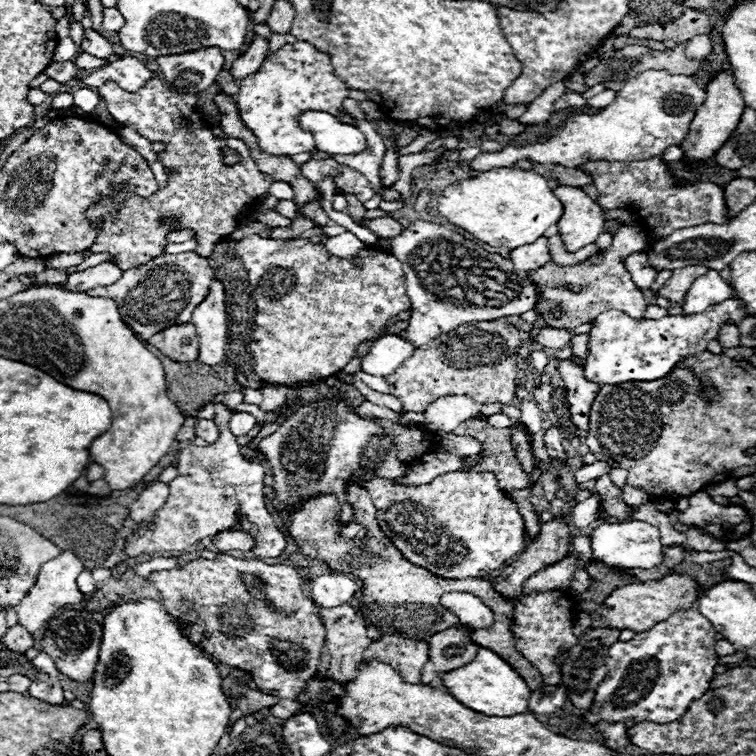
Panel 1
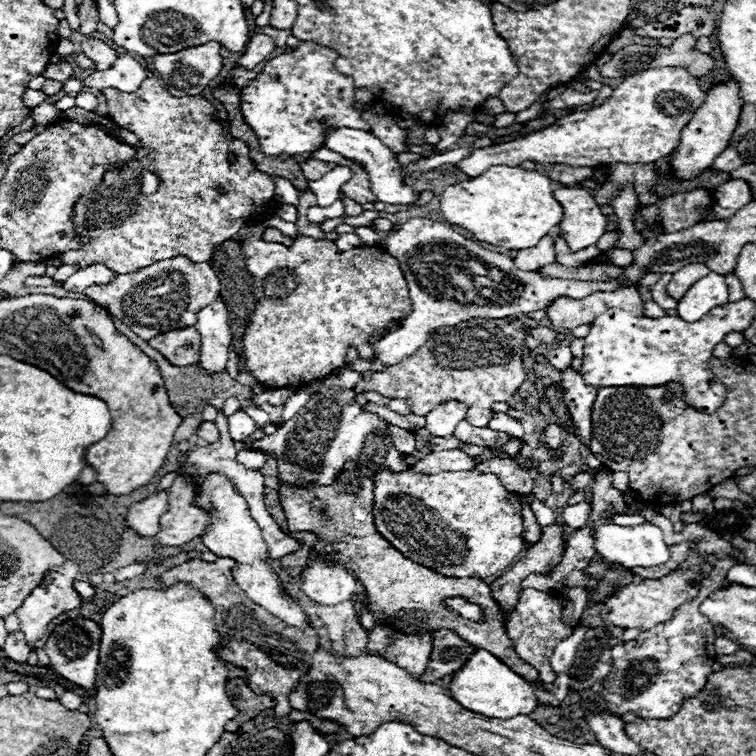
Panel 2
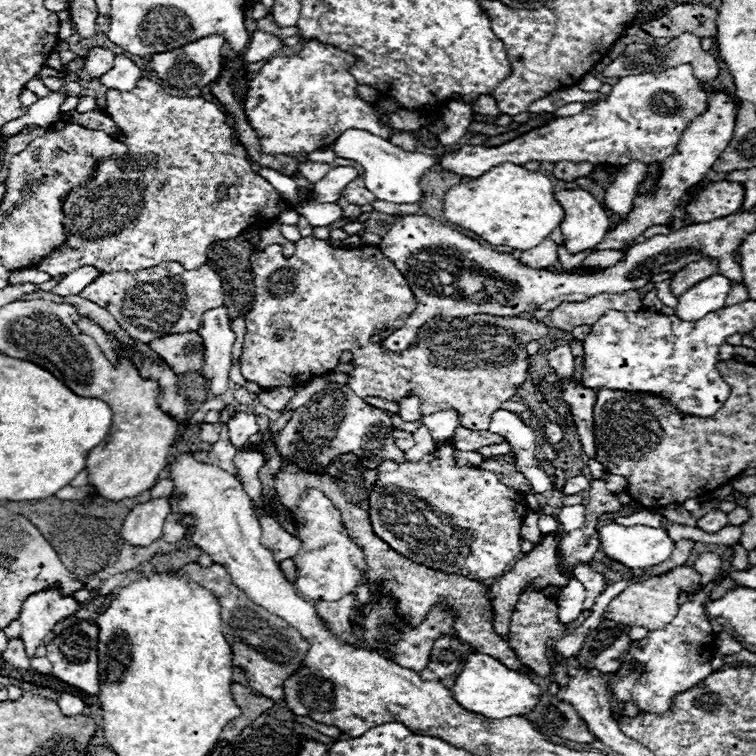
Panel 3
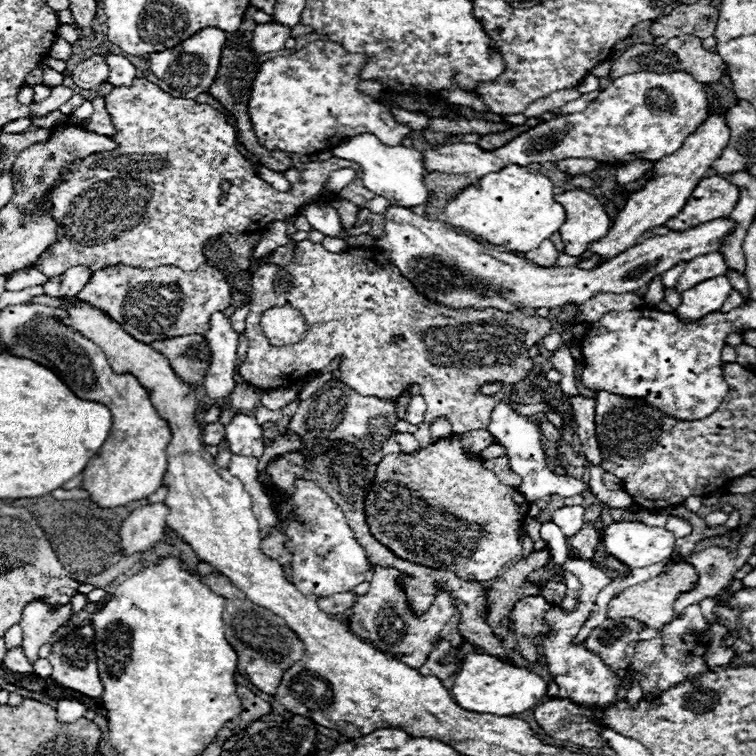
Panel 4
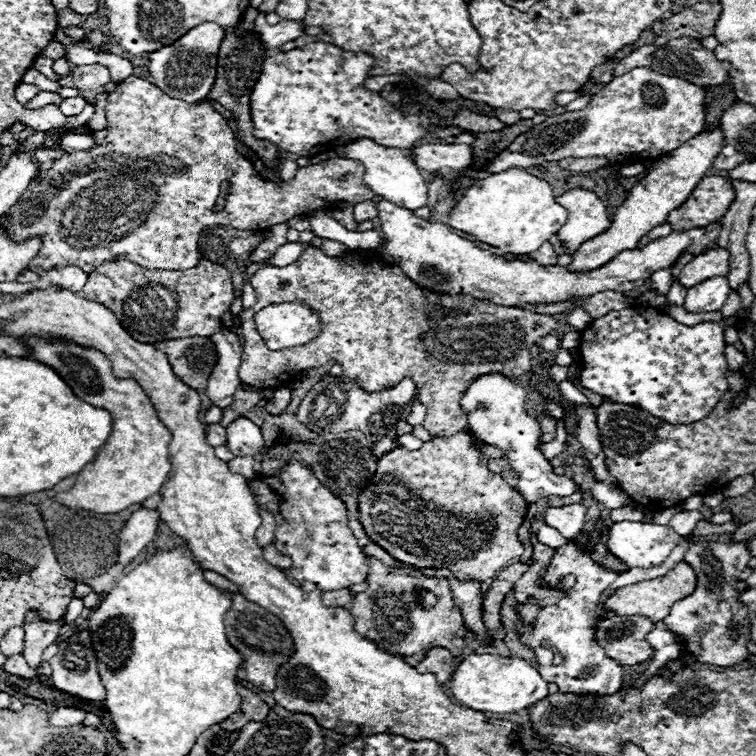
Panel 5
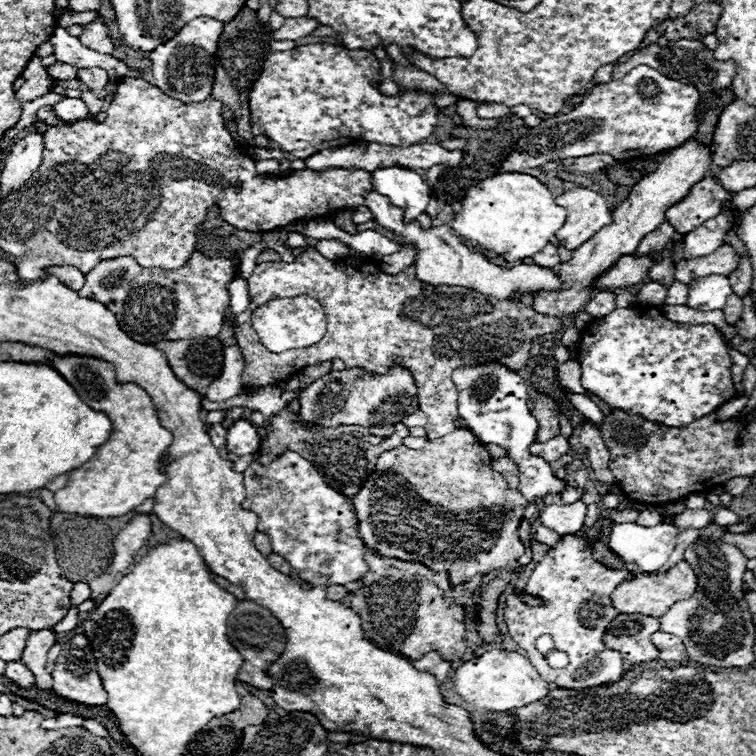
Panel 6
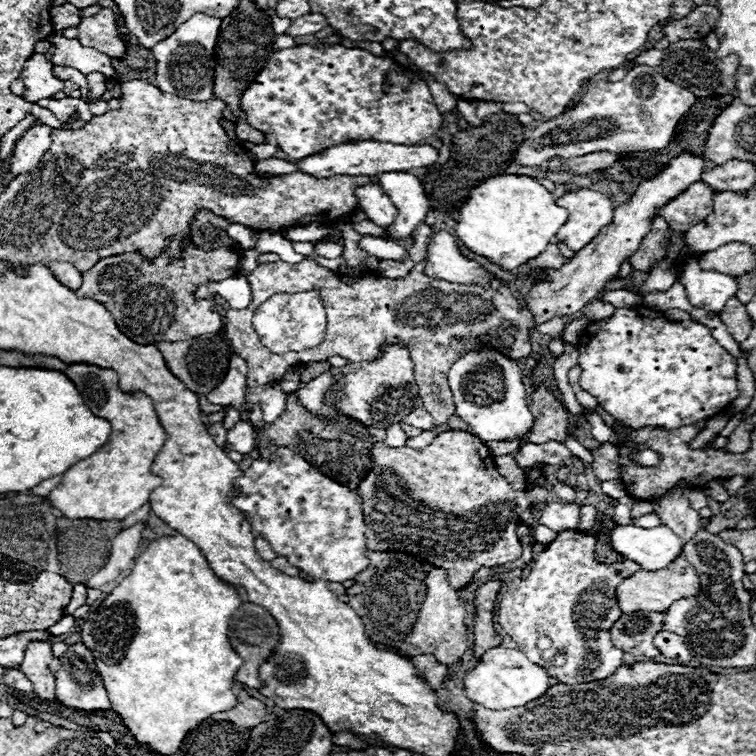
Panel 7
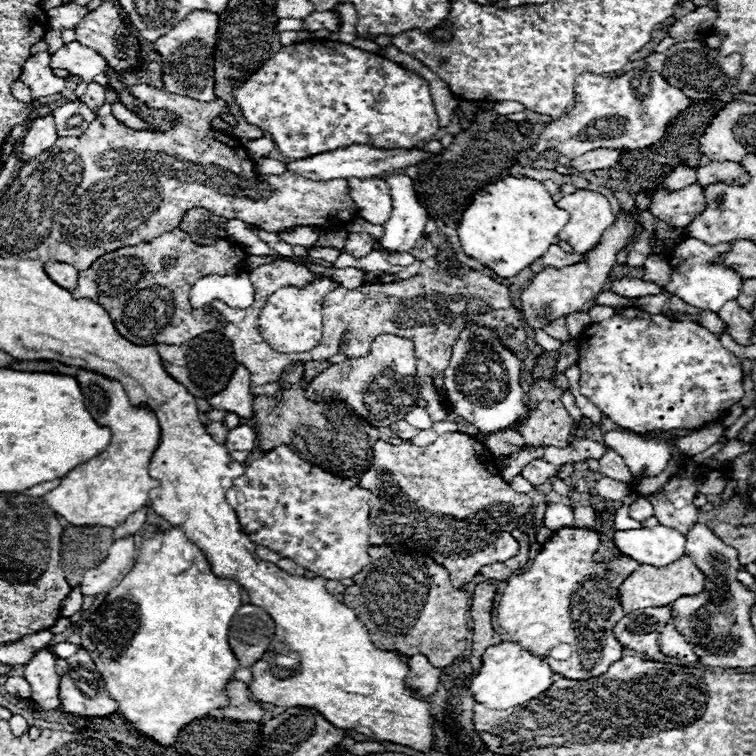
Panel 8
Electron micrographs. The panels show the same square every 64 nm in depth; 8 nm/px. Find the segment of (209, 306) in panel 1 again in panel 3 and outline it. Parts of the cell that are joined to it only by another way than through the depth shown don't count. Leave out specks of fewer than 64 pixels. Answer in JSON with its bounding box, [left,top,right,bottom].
[200,306,236,396]

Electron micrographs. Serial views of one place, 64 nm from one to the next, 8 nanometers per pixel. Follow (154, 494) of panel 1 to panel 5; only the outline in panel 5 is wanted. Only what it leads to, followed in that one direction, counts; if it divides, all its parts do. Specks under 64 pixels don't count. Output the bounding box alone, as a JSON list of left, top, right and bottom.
[118,508,160,564]

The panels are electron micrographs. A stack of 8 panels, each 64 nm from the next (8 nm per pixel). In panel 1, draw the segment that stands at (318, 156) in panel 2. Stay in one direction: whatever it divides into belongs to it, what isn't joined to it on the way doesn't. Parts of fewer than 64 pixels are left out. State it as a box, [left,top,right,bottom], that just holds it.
[334,119,386,210]

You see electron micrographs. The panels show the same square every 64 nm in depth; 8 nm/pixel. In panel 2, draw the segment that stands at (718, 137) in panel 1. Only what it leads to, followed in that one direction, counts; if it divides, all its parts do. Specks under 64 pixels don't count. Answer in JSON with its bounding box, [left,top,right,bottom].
[670,78,744,180]

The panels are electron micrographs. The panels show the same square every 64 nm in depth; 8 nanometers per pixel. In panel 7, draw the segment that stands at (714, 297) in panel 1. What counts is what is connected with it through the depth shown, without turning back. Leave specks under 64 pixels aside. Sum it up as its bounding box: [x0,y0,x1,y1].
[680,248,736,312]

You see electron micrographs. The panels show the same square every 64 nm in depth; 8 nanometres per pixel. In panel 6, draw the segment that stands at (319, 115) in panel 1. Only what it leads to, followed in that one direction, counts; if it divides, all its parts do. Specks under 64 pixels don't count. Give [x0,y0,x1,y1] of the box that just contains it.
[370,166,428,220]

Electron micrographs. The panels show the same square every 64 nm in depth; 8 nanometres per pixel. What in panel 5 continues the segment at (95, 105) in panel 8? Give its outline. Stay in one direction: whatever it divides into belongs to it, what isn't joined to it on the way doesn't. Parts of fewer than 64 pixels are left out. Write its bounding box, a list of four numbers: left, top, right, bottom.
[70,64,110,90]

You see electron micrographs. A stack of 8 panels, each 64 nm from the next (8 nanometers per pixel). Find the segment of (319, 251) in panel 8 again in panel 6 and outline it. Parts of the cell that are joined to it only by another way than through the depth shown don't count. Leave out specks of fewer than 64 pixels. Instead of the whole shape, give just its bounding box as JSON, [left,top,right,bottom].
[314,240,348,260]

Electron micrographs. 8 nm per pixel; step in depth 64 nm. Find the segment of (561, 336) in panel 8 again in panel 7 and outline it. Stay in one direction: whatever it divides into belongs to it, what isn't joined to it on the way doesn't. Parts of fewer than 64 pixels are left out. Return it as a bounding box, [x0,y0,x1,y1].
[224,254,566,426]

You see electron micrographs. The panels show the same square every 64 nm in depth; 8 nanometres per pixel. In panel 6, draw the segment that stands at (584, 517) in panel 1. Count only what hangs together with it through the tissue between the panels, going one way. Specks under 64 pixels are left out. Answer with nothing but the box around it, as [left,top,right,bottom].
[540,500,586,536]

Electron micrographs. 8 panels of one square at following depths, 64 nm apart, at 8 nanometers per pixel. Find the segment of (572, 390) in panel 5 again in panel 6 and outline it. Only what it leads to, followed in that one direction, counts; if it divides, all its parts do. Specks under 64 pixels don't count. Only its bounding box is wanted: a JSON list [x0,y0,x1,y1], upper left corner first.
[566,392,602,430]

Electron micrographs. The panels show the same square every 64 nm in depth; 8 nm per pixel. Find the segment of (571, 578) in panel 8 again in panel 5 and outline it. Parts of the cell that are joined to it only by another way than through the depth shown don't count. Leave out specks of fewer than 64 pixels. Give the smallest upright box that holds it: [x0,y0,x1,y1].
[518,540,624,696]

